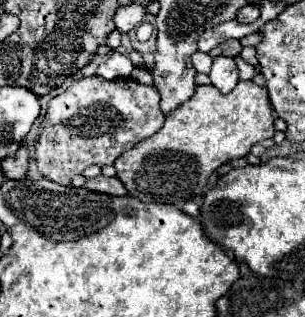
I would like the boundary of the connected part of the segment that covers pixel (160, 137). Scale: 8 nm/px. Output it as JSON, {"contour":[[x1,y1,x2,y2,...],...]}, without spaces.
{"contour":[[239,81,227,95,221,95,213,85,197,85,193,97,167,115,163,127,153,137,141,141,131,151,125,151,115,161,117,177,131,197,145,203,157,201,181,207,185,199,203,193,209,175,219,165,245,157,251,145,273,137,275,117,267,89,253,81]]}

